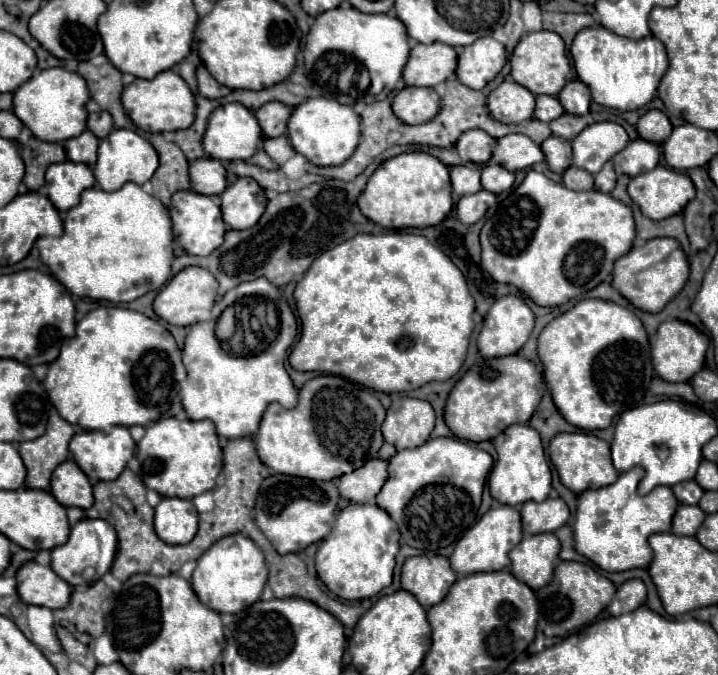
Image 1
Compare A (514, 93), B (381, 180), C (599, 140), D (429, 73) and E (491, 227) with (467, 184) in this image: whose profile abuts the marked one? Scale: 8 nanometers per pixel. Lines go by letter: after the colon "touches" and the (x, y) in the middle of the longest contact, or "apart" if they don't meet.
A: apart
B: touches (450, 182)
C: apart
D: apart
E: apart

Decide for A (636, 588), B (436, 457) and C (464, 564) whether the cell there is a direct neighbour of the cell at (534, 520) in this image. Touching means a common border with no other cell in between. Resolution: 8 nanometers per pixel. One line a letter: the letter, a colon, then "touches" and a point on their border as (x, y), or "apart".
A: apart
B: apart
C: touches (520, 521)

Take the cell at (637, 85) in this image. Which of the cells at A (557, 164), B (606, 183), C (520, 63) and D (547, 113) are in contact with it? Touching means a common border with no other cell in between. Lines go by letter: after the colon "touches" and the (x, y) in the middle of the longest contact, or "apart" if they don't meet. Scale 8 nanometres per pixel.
A: apart
B: apart
C: touches (571, 61)
D: apart

